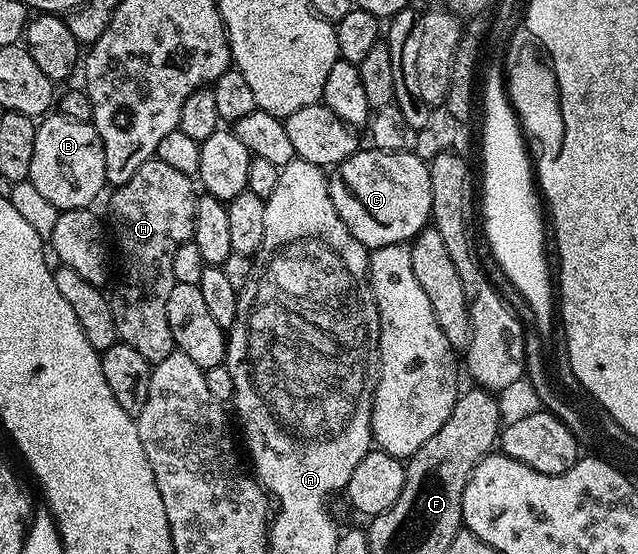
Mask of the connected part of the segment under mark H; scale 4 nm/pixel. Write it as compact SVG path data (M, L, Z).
M151 158L136 170L136 174L132 174L132 178L128 178L128 182L113 189L114 197L110 200L110 220L114 223L112 240L113 243L114 240L118 243L118 256L122 259L122 277L119 278L114 293L111 291L108 296L112 318L116 322L119 341L132 346L136 354L144 354L144 358L152 366L176 351L166 307L168 294L172 294L172 286L175 283L172 274L172 254L176 254L178 247L187 243L194 234L194 184L195 181L191 177L180 174L180 170L168 166L168 162Z

